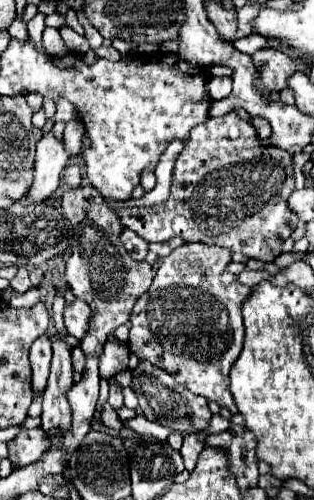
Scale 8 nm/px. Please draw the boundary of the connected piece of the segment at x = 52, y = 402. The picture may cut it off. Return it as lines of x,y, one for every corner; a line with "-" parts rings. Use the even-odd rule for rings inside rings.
58,339
58,341
52,341
52,349
54,349
54,357
52,357
50,377
48,377
48,385
42,401
42,429
68,431
72,425
72,411
66,399
66,393
74,385
72,361
70,361
72,347
66,341

